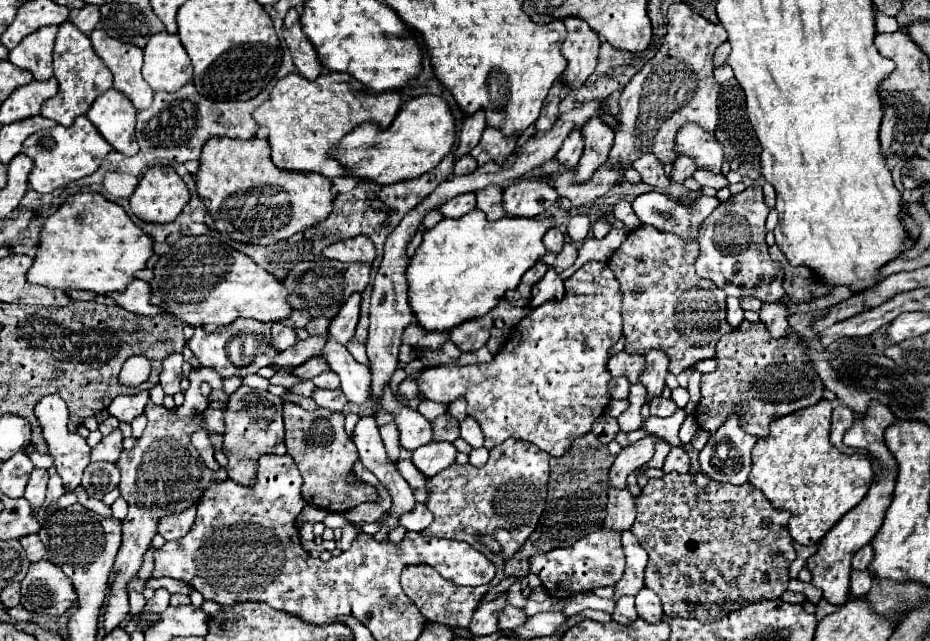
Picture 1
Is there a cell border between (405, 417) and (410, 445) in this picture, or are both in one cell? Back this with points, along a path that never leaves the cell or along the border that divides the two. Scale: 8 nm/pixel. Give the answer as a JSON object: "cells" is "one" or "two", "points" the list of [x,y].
{"cells":"one","points":[[405,431]]}

